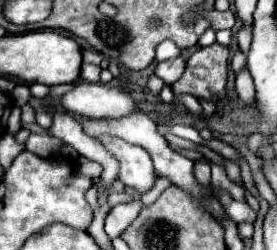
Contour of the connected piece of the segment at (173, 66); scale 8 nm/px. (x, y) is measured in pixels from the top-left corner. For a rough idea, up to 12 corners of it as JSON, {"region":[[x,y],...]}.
{"region":[[186,59],[156,63],[156,73],[164,83],[172,83],[184,73]]}

